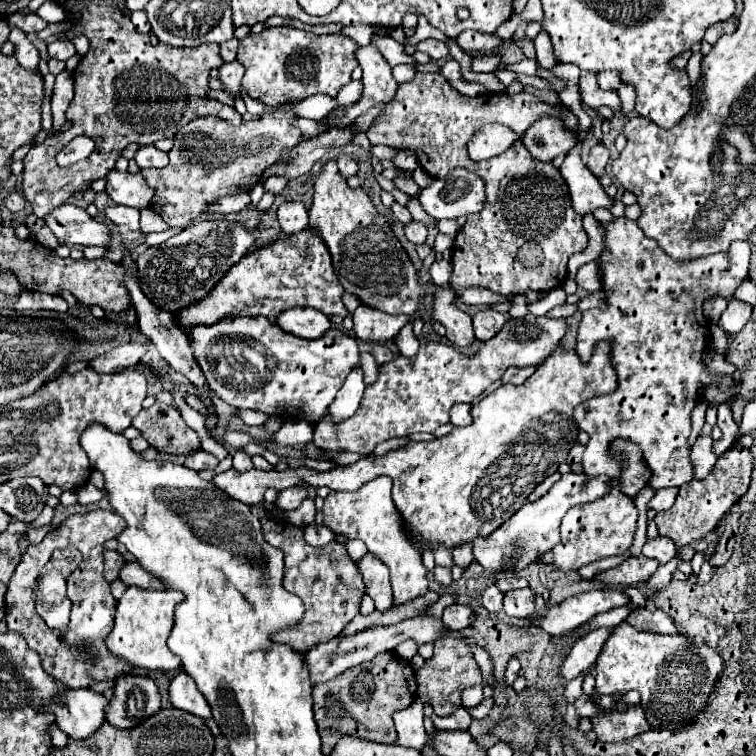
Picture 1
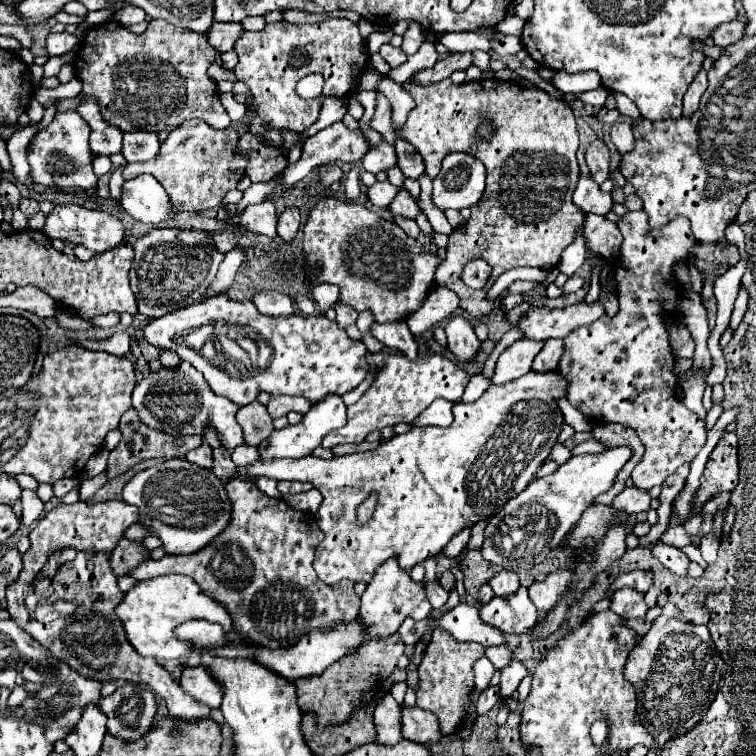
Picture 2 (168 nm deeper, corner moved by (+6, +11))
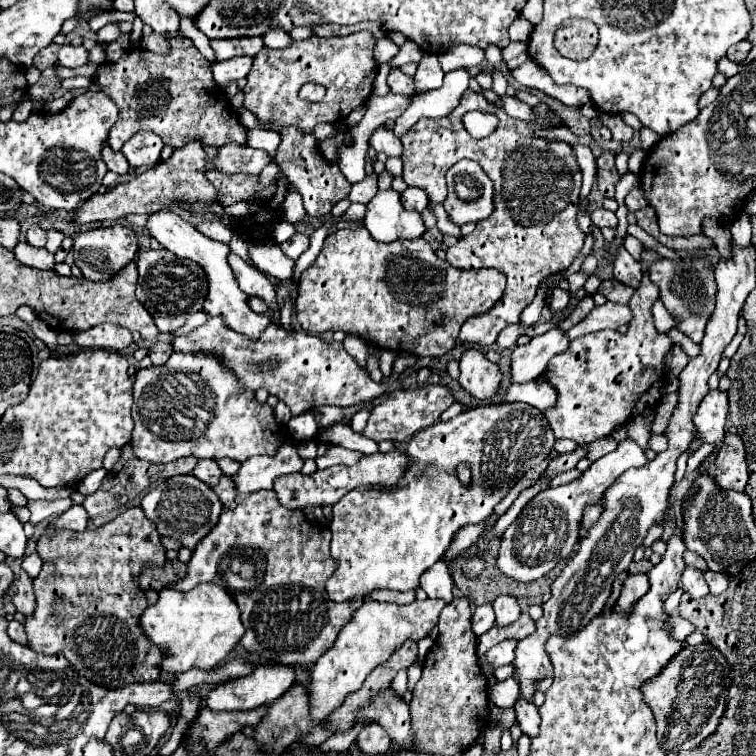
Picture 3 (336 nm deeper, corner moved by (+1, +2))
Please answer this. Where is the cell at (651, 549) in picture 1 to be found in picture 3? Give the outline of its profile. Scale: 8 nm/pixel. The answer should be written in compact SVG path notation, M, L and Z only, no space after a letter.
M687 567L683 571L683 577L681 577L681 589L687 591L691 597L699 599L699 597L705 597L709 593L709 587L703 579L703 573L695 567Z

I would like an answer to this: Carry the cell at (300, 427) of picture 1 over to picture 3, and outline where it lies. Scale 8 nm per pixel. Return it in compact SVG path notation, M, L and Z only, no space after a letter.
M311 411L309 413L301 413L297 417L291 417L291 421L287 423L287 427L293 433L293 437L299 439L299 441L309 441L319 431L319 427L315 423L315 415Z

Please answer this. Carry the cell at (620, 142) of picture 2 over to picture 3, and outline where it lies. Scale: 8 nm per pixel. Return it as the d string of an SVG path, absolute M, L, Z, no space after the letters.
M643 149L631 153L631 159L629 159L629 171L635 173L635 175L639 175L641 169L643 169L643 161L645 161L645 157L647 157L647 153L645 153Z

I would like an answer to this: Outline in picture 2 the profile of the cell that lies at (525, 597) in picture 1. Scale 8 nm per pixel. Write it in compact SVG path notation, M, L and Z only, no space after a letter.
M520 586L514 594L492 598L480 608L480 618L486 624L512 634L522 634L538 622L536 606L528 598L528 588L524 586Z

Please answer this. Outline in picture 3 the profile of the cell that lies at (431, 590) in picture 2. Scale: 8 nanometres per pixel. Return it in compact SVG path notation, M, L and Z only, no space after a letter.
M437 561L431 569L427 569L421 575L421 583L419 587L431 597L431 599L443 599L443 601L451 601L451 589L453 589L453 579L449 573L449 567L445 561Z

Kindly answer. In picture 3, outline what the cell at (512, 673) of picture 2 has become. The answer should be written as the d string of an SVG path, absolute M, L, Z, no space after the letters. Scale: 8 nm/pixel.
M517 701L515 703L515 711L517 711L517 721L519 721L519 727L525 735L529 735L531 739L539 735L539 713L537 713L537 707L527 703L527 701Z

